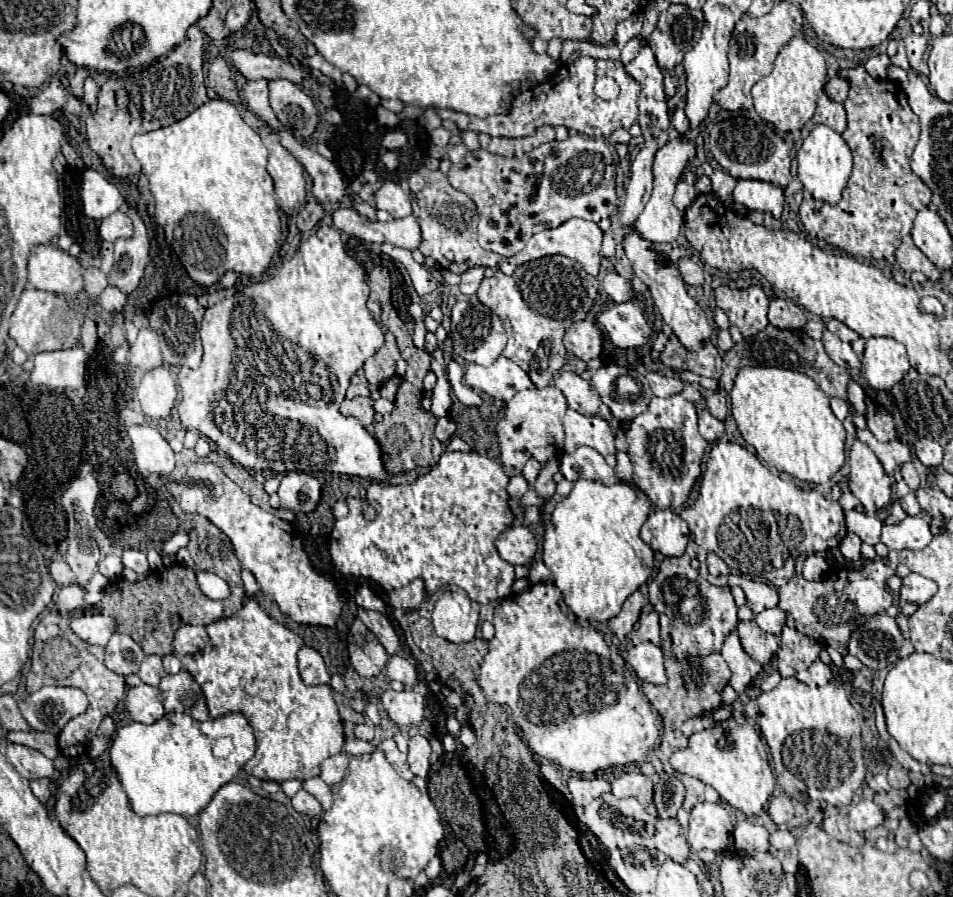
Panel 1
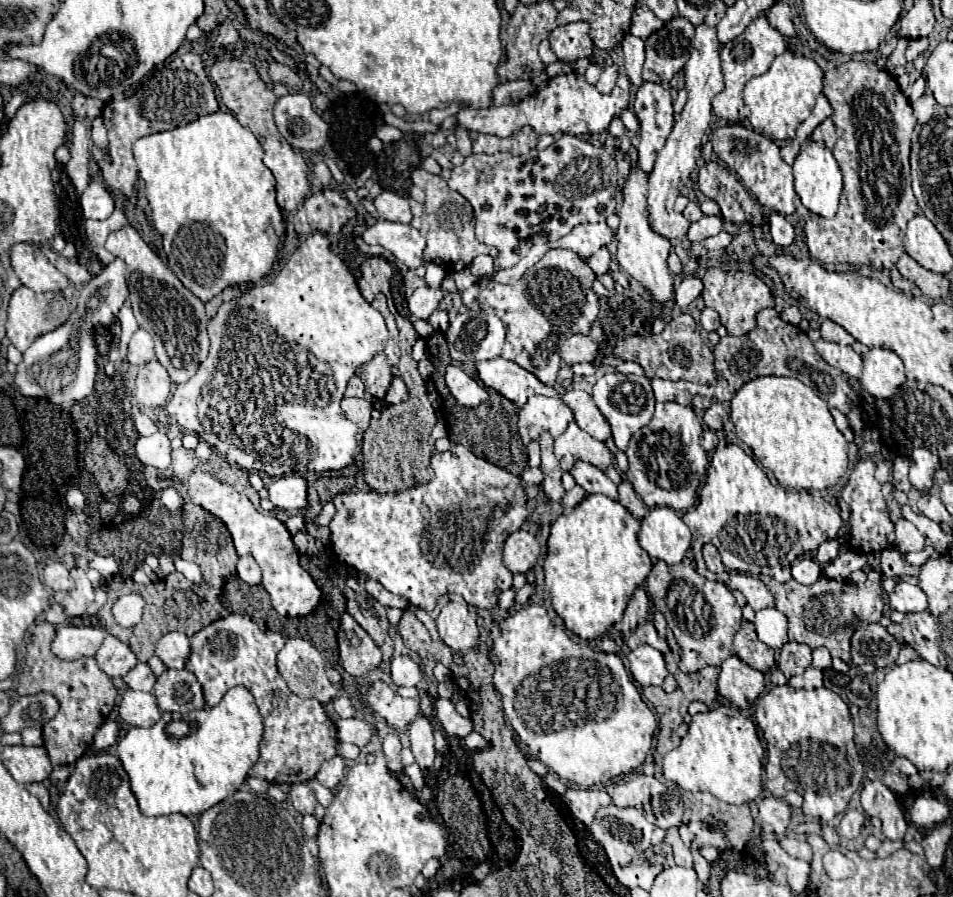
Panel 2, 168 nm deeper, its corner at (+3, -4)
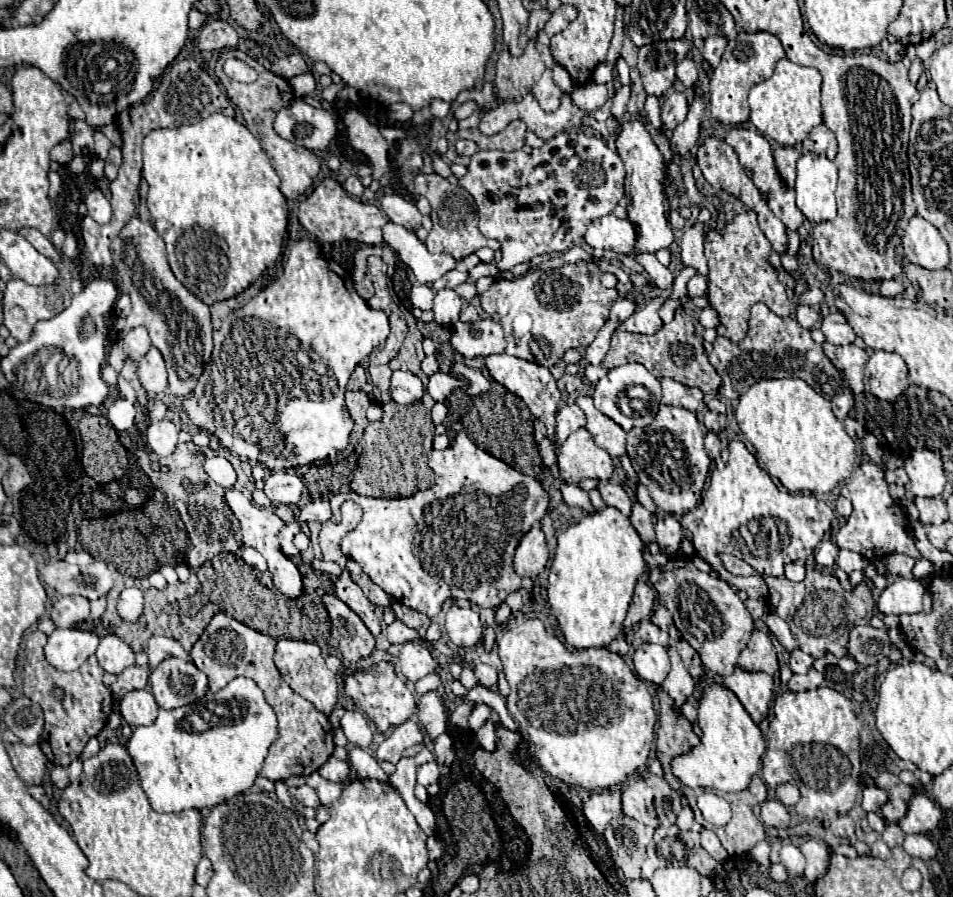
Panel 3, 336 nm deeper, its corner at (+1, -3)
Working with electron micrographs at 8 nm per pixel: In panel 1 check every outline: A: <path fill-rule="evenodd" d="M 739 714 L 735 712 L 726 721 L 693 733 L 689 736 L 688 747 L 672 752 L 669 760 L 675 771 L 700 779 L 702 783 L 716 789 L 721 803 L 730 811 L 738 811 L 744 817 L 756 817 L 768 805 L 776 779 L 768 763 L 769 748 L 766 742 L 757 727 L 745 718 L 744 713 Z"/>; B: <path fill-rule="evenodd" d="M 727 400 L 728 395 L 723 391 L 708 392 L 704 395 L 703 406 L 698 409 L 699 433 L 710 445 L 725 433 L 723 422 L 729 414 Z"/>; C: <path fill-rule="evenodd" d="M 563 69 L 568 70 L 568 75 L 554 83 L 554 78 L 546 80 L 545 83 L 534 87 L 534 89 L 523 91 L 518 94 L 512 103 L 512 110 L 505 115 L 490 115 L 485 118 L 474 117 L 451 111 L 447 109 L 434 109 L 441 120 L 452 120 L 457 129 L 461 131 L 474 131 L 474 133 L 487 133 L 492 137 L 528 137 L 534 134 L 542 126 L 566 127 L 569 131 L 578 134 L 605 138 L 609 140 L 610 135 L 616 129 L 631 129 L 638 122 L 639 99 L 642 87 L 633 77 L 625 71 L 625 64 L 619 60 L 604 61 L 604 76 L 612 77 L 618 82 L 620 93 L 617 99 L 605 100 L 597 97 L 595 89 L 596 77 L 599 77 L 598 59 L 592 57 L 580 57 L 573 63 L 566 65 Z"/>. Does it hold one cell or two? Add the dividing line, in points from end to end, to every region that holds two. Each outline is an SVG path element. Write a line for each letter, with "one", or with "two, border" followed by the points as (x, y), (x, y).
A: one
B: two, border (703, 406), (713, 414), (722, 422)
C: one

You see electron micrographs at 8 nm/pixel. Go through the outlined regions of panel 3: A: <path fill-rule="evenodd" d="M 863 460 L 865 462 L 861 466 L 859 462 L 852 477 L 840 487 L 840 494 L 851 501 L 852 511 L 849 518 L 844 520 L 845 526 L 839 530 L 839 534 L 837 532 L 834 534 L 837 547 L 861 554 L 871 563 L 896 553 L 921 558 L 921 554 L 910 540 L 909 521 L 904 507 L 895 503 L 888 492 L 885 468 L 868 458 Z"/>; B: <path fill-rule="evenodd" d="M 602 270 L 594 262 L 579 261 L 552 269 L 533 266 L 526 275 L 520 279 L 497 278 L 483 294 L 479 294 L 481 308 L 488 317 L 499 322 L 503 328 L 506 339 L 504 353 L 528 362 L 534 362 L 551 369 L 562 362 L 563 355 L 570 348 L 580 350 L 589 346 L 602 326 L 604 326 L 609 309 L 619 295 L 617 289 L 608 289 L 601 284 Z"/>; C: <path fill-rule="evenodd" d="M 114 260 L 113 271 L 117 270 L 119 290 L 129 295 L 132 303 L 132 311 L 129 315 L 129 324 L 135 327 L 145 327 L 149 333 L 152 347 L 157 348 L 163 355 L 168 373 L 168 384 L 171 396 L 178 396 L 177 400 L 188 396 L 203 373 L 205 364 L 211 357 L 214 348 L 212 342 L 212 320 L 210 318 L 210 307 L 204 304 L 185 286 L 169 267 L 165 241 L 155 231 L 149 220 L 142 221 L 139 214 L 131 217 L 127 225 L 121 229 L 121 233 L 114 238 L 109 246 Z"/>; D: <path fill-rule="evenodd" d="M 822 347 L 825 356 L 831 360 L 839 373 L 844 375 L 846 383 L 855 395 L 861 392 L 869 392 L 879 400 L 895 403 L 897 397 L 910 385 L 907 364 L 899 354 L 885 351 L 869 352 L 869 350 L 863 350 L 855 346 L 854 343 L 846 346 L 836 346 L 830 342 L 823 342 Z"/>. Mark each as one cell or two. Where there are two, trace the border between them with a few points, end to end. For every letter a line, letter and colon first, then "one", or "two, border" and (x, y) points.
A: one
B: one
C: one
D: two, border (869, 352), (863, 369), (864, 391)

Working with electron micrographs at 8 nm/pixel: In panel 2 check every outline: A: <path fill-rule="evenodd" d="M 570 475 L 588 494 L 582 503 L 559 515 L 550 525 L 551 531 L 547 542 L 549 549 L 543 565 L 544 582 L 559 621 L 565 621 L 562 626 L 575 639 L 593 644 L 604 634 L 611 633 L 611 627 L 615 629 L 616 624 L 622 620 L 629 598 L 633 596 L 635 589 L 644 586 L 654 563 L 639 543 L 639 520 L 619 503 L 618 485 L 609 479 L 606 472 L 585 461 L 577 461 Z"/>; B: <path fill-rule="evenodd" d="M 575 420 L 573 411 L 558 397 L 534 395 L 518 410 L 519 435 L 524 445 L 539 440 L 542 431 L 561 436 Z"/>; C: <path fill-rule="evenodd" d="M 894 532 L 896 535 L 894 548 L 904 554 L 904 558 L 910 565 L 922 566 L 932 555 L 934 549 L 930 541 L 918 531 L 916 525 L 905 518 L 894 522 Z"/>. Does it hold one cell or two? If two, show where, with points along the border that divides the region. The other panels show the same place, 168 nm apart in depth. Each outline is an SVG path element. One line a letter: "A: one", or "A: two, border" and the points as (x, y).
A: two, border (588, 494), (602, 493), (617, 501)
B: one
C: two, border (926, 540), (921, 551), (910, 551), (904, 554)

